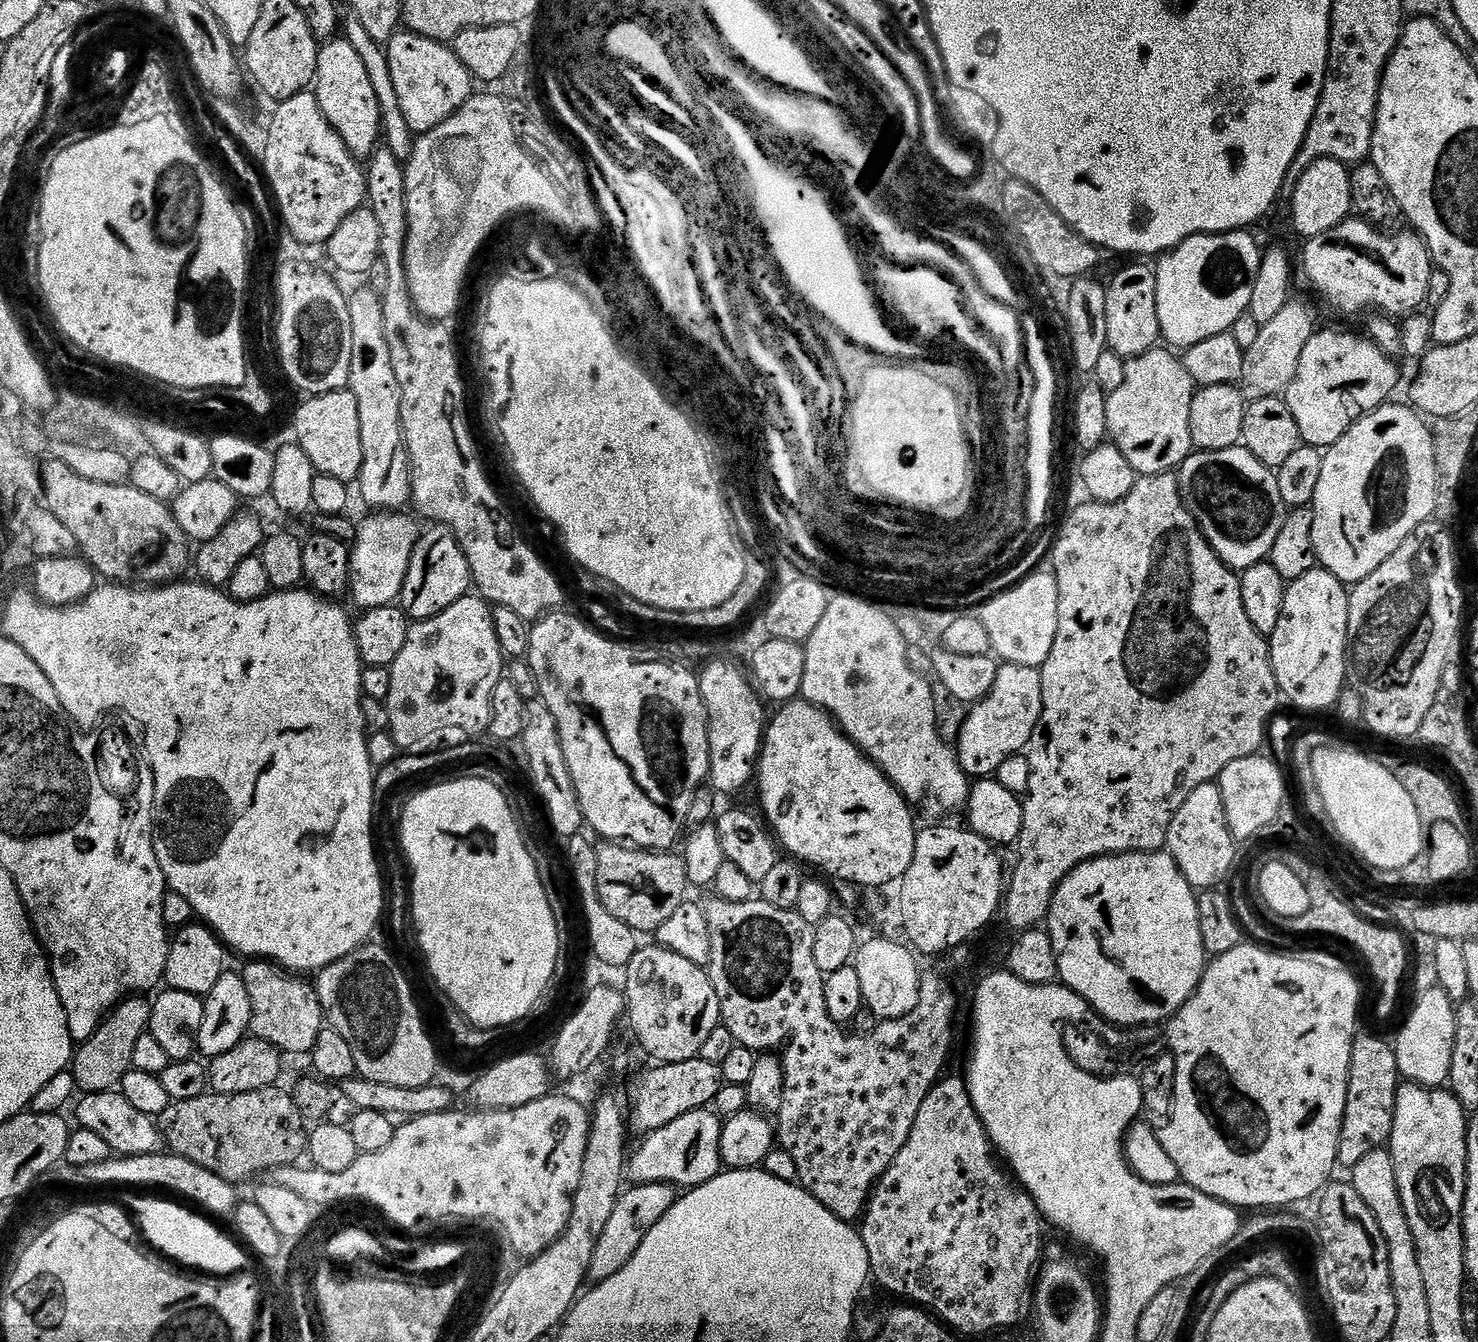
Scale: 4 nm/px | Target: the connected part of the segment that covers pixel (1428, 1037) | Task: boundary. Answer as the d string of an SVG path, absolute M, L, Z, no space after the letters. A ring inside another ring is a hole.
M1432 986L1416 1000L1408 1021L1394 1039L1396 1061L1401 1077L1409 1084L1421 1084L1424 1088L1438 1088L1448 1083L1450 1058L1454 1058L1454 1022L1456 1004L1439 986Z

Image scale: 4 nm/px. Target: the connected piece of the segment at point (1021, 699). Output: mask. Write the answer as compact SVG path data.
M1001 663L998 670L998 678L985 700L979 700L977 704L967 709L968 717L960 728L960 741L955 741L956 755L960 758L962 770L969 778L988 778L996 773L998 766L1006 762L1006 758L1021 755L1032 743L1032 735L1040 727L1040 716L1044 712L1042 702L1042 678L1039 668L1030 666L1018 666L1017 664Z

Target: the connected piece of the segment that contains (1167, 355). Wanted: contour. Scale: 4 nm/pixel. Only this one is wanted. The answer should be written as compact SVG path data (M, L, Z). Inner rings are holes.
M1157 346L1140 356L1125 359L1124 365L1126 375L1122 386L1107 393L1106 422L1111 443L1122 450L1137 477L1175 473L1194 451L1190 438L1194 385L1190 374L1186 374L1184 361L1175 351Z

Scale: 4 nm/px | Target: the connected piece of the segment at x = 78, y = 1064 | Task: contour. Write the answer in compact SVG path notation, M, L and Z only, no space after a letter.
M129 998L108 1013L98 1031L74 1052L74 1075L81 1093L110 1092L119 1089L122 1078L133 1071L132 1055L138 1038L149 1031L152 1005L144 998Z

